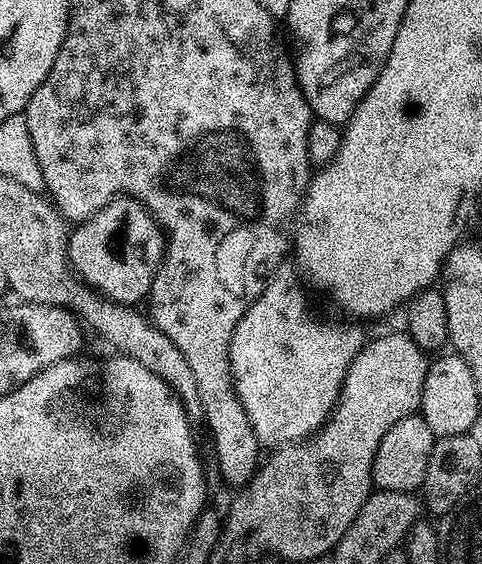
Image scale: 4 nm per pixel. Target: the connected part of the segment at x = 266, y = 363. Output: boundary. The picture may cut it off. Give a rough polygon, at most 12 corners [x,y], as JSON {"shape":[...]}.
{"shape":[[287,283],[231,330],[260,444],[322,426],[357,354]]}

